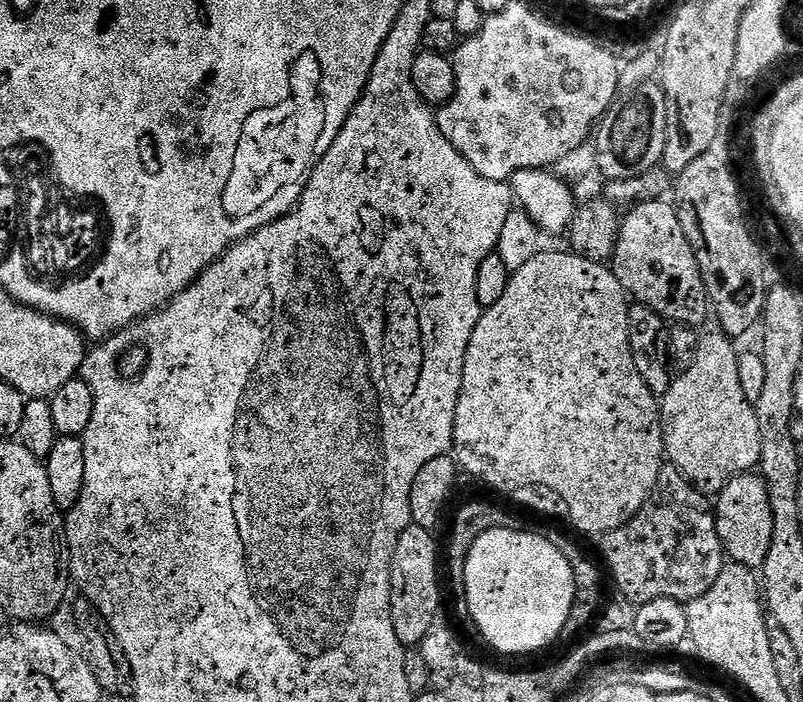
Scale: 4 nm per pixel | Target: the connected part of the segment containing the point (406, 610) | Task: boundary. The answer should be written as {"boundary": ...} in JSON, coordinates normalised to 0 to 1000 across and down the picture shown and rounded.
{"boundary":[[[519,746],[509,749],[497,764],[487,806],[487,877],[496,912],[506,923],[522,922],[535,897],[559,895],[548,863],[545,823],[545,775],[539,756]]]}

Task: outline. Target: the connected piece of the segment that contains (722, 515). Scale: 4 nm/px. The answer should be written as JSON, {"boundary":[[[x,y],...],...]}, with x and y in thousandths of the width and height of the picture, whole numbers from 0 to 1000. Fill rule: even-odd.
{"boundary":[[[945,675],[915,678],[890,708],[889,728],[894,766],[899,772],[905,796],[938,812],[950,811],[954,789],[959,789],[959,772],[964,766],[964,732],[959,726],[959,704],[954,687]]]}

